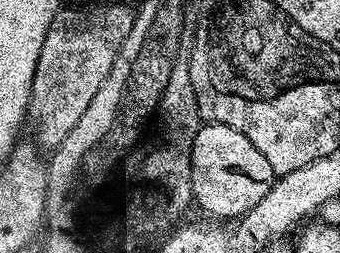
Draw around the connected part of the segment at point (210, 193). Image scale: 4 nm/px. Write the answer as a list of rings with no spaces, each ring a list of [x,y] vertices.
[[[200,124],[191,148],[191,195],[196,206],[200,205],[215,219],[238,219],[257,207],[275,186],[277,178],[265,155],[233,127]]]

